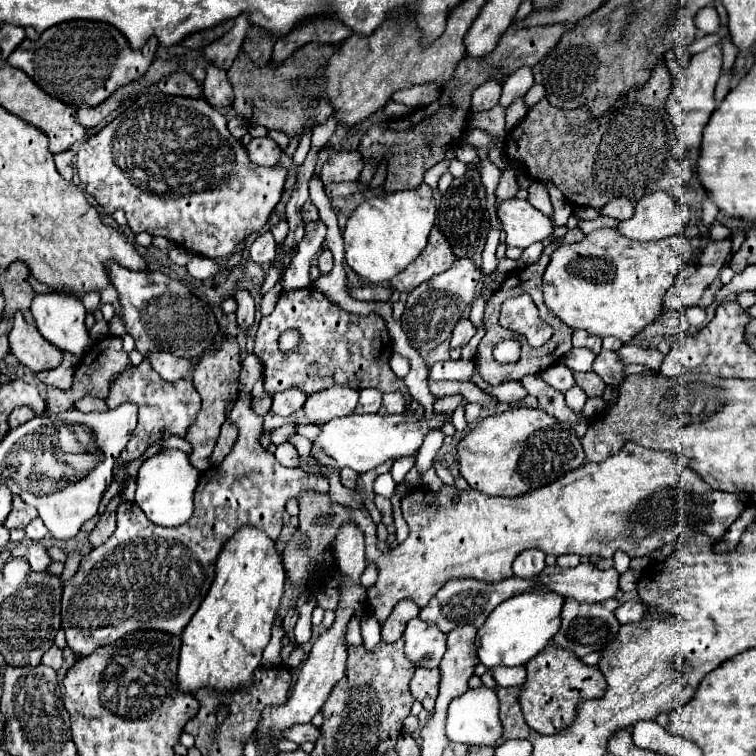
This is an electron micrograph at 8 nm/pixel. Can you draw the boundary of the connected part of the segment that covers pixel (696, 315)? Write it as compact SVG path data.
M689 307L689 309L685 309L685 315L687 315L687 321L689 321L689 325L693 325L693 327L699 327L703 321L705 321L705 309L701 309L701 307Z

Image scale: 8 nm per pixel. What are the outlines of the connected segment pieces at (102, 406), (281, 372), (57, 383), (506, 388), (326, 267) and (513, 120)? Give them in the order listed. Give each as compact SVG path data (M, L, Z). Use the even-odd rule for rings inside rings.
M87 395L87 397L83 397L83 399L79 399L79 401L75 403L75 409L85 411L85 413L91 413L91 411L107 411L109 407L107 407L105 399L97 399L97 397Z
M305 287L305 289L297 289L297 291L283 291L273 313L267 317L261 317L257 335L255 335L255 349L253 353L257 355L257 359L263 365L263 383L265 383L265 393L275 395L279 391L287 391L291 387L301 389L307 395L313 395L317 391L325 391L333 385L347 385L351 389L379 389L381 393L389 393L389 391L401 391L405 393L405 411L409 411L411 407L411 397L407 395L407 387L401 379L397 379L393 375L393 371L389 369L389 357L393 353L393 341L387 333L385 321L377 315L369 315L369 317L357 317L353 313L347 313L343 309L339 309L335 303L331 303L321 291L317 291L315 287ZM287 329L295 329L299 331L301 339L299 345L295 347L295 351L281 351L279 349L279 335L285 333Z
M63 355L63 361L59 367L49 369L49 371L39 371L37 377L45 383L45 385L53 385L57 389L69 389L73 383L73 373L77 369L77 359L73 359L73 355Z
M478 365L475 367L475 371L477 371L477 373L473 373L473 379L475 379L477 386L486 392L495 395L502 403L513 403L524 399L528 395L528 392L521 385L520 381L506 381L505 383L493 387L481 379Z
M323 249L323 251L321 251L317 267L319 267L319 275L327 275L327 273L333 269L333 255L331 255L329 249Z
M524 97L516 99L507 109L506 109L506 131L512 131L520 122L524 119L527 114L528 109L524 103Z

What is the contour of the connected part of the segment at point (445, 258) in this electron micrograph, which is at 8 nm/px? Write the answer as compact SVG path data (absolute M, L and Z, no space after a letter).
M437 227L431 229L429 233L429 241L427 247L421 251L421 255L409 263L409 267L405 267L405 271L401 271L399 275L395 275L389 285L397 291L413 291L419 283L431 279L433 275L439 275L443 271L447 271L455 261L455 255L445 239L445 235L441 235L441 231Z

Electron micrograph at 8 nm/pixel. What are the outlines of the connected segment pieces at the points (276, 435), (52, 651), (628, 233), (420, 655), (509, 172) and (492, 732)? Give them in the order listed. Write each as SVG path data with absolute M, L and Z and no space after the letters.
M283 425L283 427L279 427L279 429L273 429L273 431L269 433L269 439L271 439L271 443L281 445L281 443L285 443L287 437L293 435L293 433L295 433L295 425Z
M53 645L41 658L41 663L58 671L63 662L62 650Z
M659 191L637 201L633 217L621 221L617 231L633 241L659 241L663 237L677 235L687 225L687 221L687 207Z
M419 617L411 619L407 623L403 639L405 639L405 653L417 667L435 669L443 659L447 635L439 631L433 623L427 623Z
M510 168L504 169L495 190L496 198L500 201L512 198L516 195L518 189L515 171Z
M469 689L465 695L451 701L447 715L447 737L451 741L465 745L495 745L501 739L501 735L503 727L499 721L499 701L493 689Z

